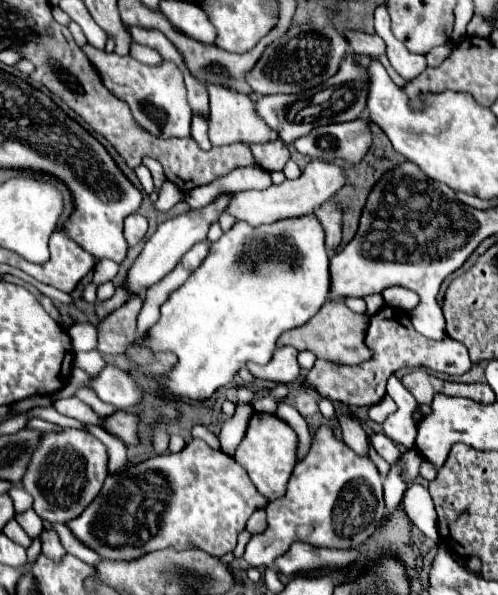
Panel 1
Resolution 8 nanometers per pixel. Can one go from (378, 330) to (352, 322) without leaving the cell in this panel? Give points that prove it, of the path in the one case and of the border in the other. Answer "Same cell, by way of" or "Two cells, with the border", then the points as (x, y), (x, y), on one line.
Two cells, with the border (318, 358), (352, 366), (372, 359), (374, 351), (367, 347), (366, 344), (366, 332), (370, 318)

